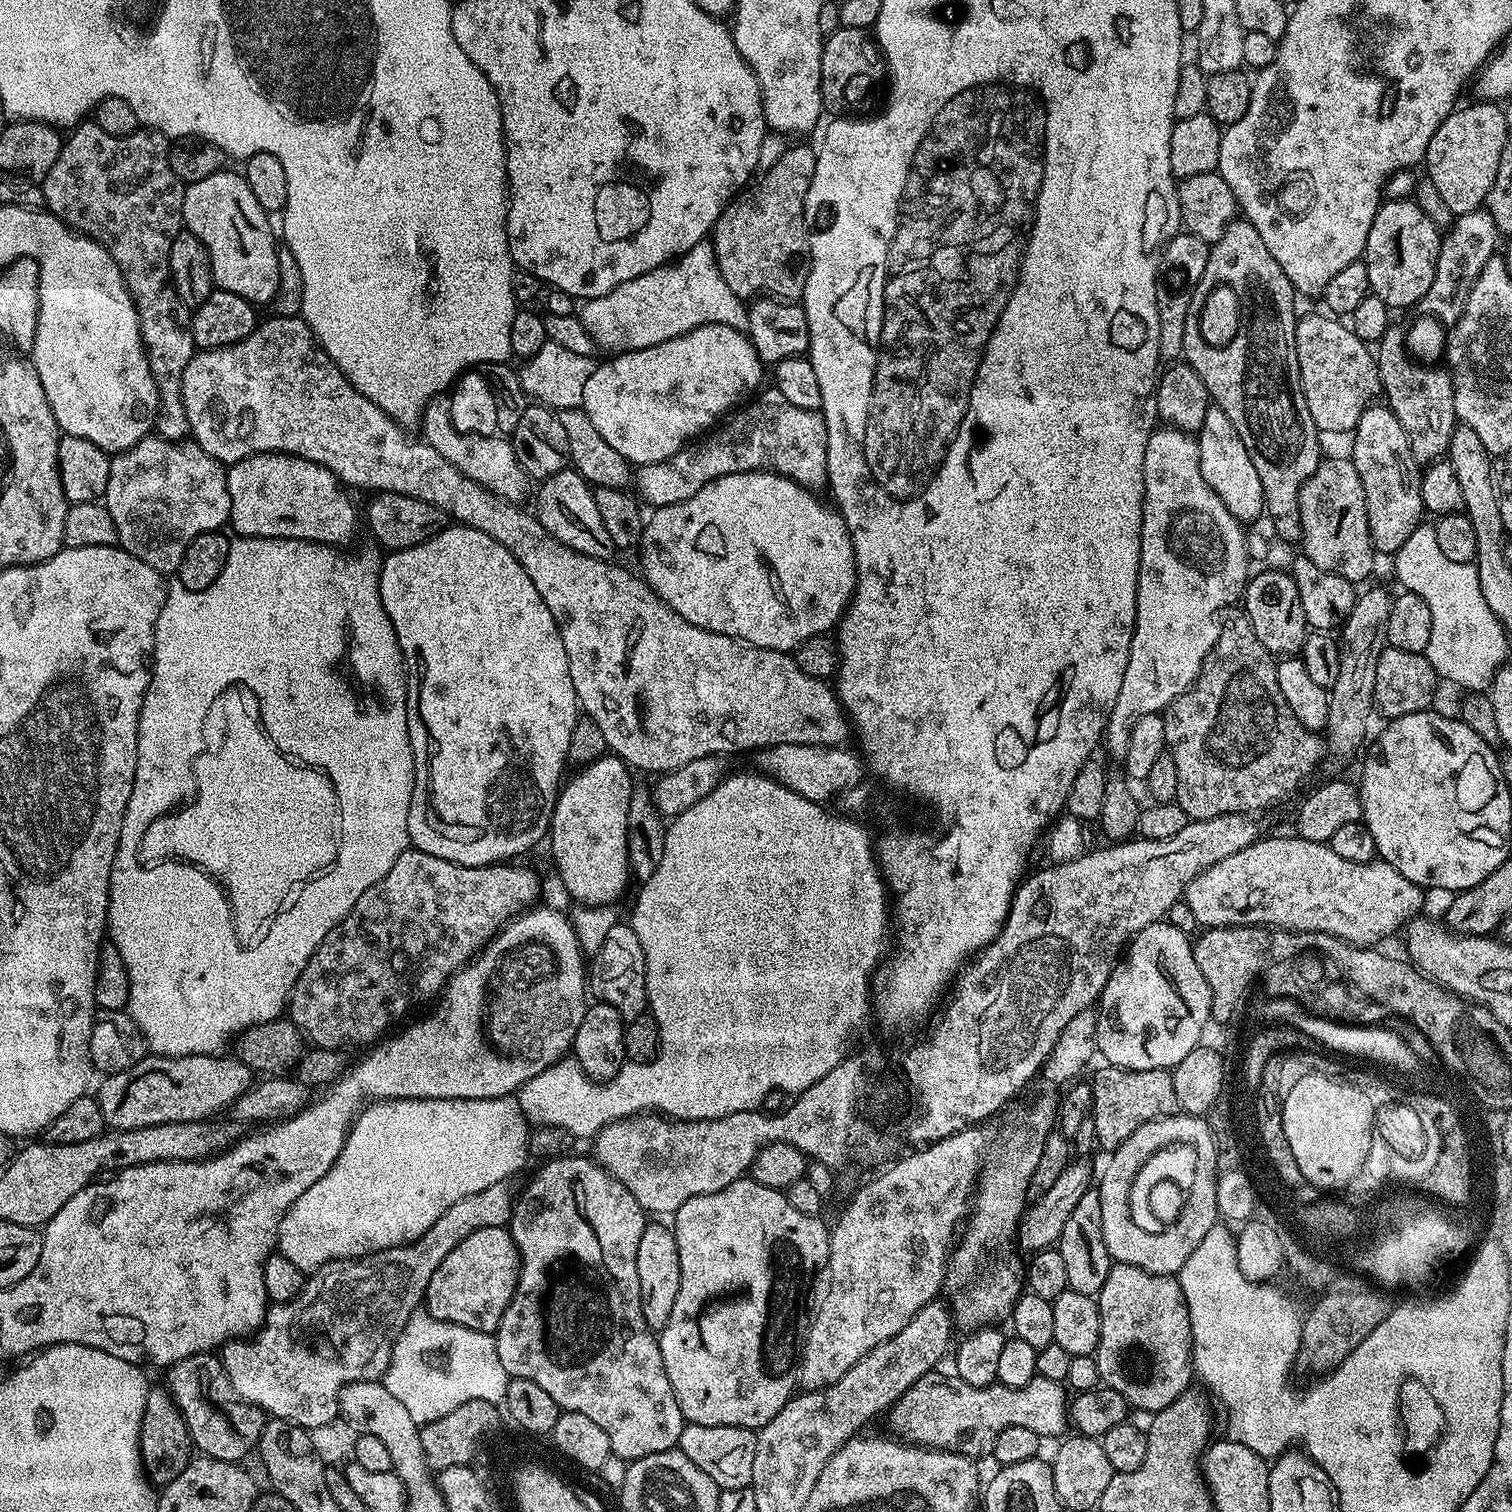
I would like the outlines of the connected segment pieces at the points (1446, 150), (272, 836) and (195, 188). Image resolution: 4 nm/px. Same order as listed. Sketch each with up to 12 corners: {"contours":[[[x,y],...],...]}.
{"contours":[[[1499,103],[1457,107],[1422,161],[1453,217],[1487,201],[1510,134]],[[246,687],[204,719],[194,795],[144,862],[224,876],[252,940],[340,845],[336,791]],[[239,171],[184,189],[183,227],[212,283],[257,306],[278,290],[278,236]]]}

